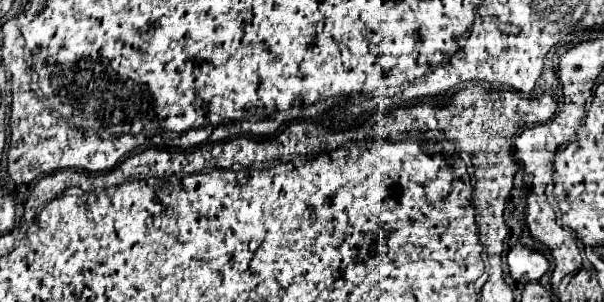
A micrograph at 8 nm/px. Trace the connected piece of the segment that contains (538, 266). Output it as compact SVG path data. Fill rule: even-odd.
M517 243L509 251L507 265L509 265L513 281L517 281L517 283L539 281L545 275L545 271L549 269L549 261L543 253L535 251L533 247L525 247L521 243Z

